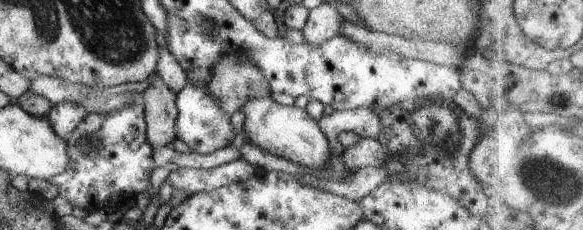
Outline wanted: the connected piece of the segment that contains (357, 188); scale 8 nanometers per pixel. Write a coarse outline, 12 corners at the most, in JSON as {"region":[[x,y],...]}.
{"region":[[385,167],[357,170],[342,184],[310,174],[292,175],[301,184],[359,201],[388,178]]}

